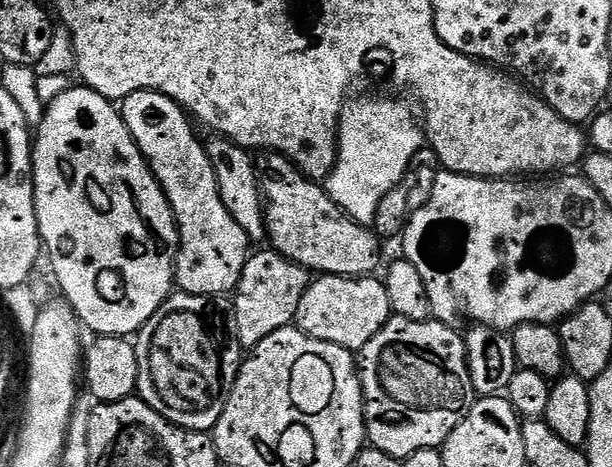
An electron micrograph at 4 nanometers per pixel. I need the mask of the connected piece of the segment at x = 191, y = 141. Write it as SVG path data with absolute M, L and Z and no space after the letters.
M163 92L128 94L128 98L121 101L120 111L122 120L128 126L140 154L149 162L154 177L160 182L178 223L178 259L174 261L175 285L188 294L211 298L222 298L233 293L240 282L240 274L244 274L246 259L252 254L252 241L248 238L248 234L244 234L240 222L236 222L236 218L228 214L228 206L224 206L222 191L210 156L206 152L206 144L198 141L191 117L185 108L181 108Z

